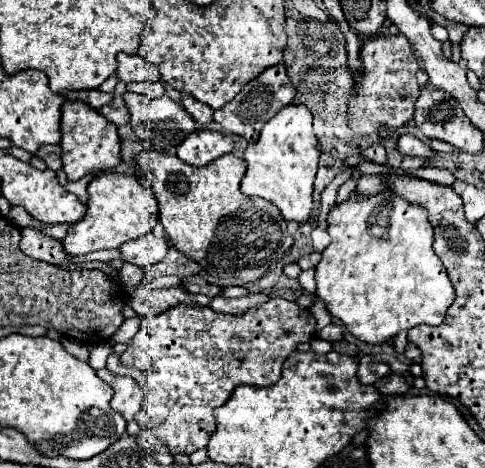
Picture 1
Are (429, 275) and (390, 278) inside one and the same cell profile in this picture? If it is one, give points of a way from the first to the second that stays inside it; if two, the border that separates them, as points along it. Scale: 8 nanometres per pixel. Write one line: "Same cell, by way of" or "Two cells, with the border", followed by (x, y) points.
Same cell, by way of (410, 277)

